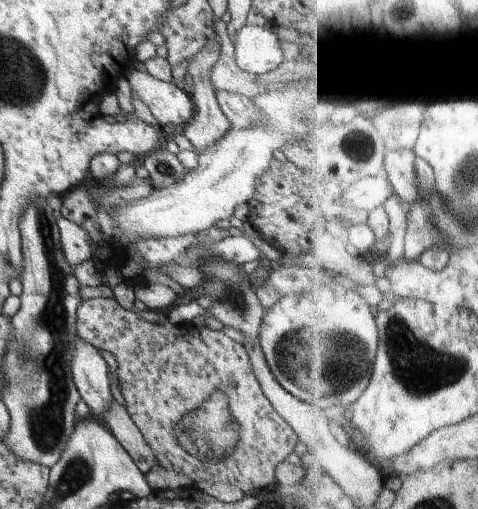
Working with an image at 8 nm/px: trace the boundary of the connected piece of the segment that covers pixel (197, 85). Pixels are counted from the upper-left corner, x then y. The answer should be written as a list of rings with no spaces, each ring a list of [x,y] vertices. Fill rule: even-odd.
[[[210,33],[204,48],[193,56],[188,68],[189,92],[194,104],[194,114],[189,123],[184,126],[184,136],[192,143],[196,154],[206,150],[231,129],[229,120],[218,105],[216,90],[210,80],[210,71],[221,56],[221,49],[218,36]]]

